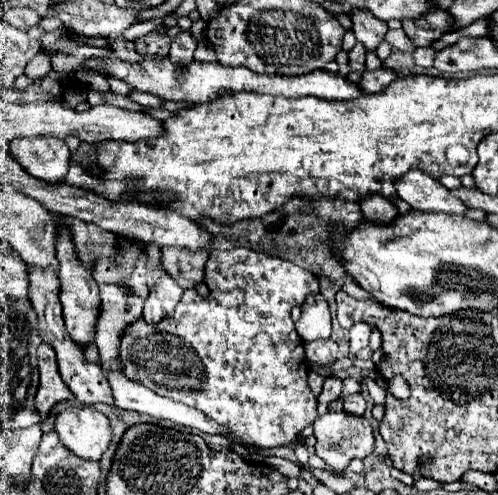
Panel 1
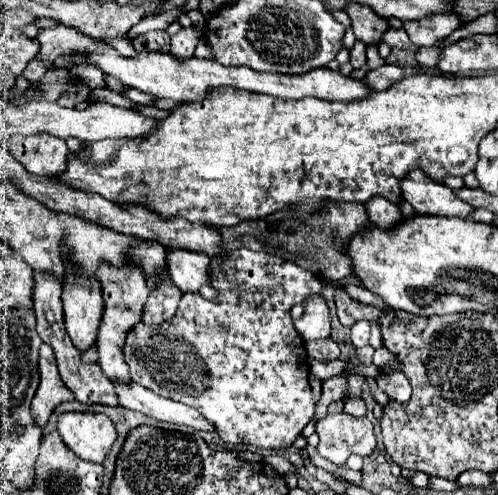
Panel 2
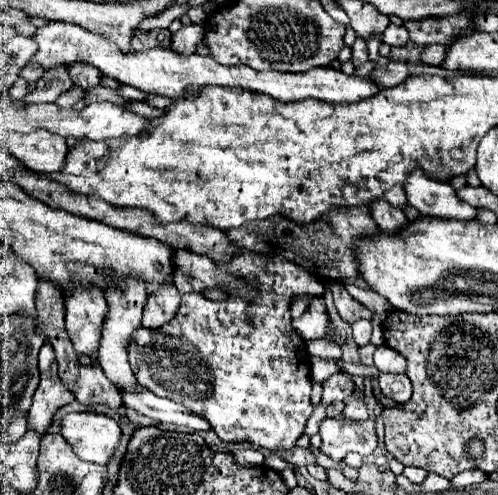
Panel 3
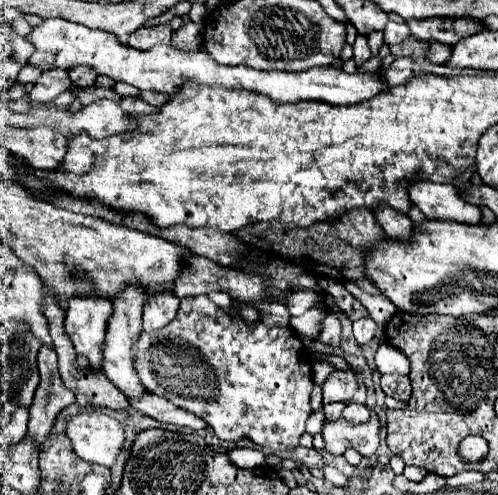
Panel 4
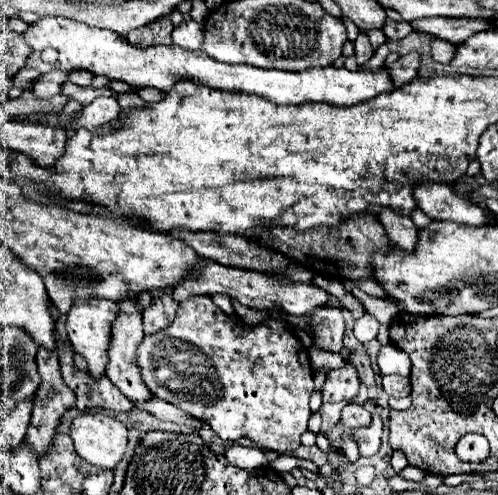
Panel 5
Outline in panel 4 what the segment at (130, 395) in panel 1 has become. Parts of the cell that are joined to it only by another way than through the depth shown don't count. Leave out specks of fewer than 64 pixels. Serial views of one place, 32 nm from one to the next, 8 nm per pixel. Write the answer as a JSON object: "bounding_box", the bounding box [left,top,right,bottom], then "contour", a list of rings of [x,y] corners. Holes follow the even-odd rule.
{"bounding_box":[128,394,206,430],"contour":[[[146,394],[144,398],[128,398],[130,406],[160,420],[160,422],[172,422],[178,426],[188,426],[194,430],[206,428],[206,422],[200,420],[198,416],[192,416],[190,412],[174,406],[172,402],[168,402],[166,398],[160,398],[156,394]]]}

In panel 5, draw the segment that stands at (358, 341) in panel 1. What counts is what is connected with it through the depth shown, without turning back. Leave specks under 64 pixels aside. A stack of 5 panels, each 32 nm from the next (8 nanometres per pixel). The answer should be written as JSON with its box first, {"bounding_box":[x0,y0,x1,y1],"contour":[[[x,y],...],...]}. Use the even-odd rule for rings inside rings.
{"bounding_box":[354,312,380,344],"contour":[[[366,312],[362,318],[356,320],[356,324],[354,324],[354,336],[356,336],[360,342],[366,344],[366,342],[370,342],[370,340],[376,338],[378,326],[380,326],[380,322],[378,322],[372,314]]]}

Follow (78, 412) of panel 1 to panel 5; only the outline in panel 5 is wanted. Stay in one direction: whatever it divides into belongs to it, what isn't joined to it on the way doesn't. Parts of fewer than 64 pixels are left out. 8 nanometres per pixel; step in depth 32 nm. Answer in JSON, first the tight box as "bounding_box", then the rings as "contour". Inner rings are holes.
{"bounding_box":[70,412,128,470],"contour":[[[88,412],[72,422],[70,436],[80,458],[100,468],[114,470],[128,448],[128,428],[104,414]]]}

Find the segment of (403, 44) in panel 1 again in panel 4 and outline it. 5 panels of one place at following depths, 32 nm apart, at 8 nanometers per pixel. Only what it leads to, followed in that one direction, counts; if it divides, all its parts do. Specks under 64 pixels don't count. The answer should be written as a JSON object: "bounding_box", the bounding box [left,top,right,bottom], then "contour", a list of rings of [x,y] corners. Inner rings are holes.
{"bounding_box":[384,22,408,44],"contour":[[[388,22],[386,28],[384,28],[384,42],[386,44],[400,44],[404,38],[408,38],[408,24],[402,22],[402,24],[396,24],[396,22]]]}

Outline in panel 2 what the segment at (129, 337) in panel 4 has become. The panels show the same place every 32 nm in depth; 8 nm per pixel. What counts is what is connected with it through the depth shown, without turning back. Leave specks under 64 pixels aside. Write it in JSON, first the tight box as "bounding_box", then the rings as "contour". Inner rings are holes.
{"bounding_box":[96,264,150,382],"contour":[[[108,264],[100,266],[100,272],[96,272],[96,278],[102,284],[102,296],[104,296],[104,316],[102,316],[102,324],[100,324],[100,332],[98,332],[98,364],[102,368],[102,372],[114,382],[132,382],[132,378],[128,378],[128,364],[124,360],[124,340],[128,336],[128,332],[132,330],[132,326],[136,326],[142,318],[142,308],[146,304],[146,298],[150,294],[146,278],[142,272],[136,272],[134,268],[112,268]]]}

